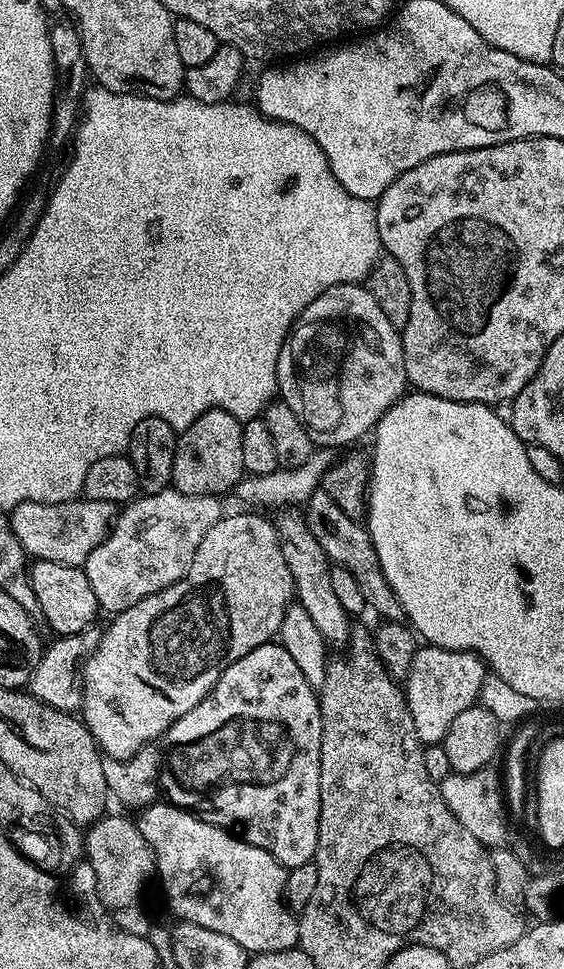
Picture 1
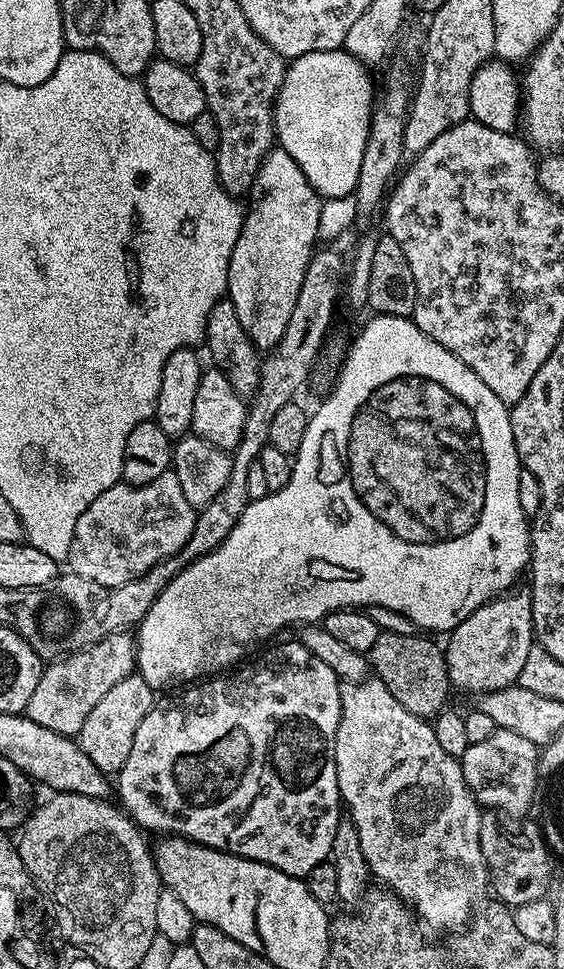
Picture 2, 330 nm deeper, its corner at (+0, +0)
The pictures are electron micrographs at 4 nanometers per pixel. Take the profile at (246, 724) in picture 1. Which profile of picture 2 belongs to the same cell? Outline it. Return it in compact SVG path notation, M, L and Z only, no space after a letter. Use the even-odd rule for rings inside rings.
M299 642L280 644L277 648L270 649L265 656L258 657L256 664L247 664L227 674L217 674L205 679L195 686L185 687L181 691L185 692L174 697L169 704L160 702L149 710L146 718L142 718L142 726L138 726L138 734L134 734L134 747L130 750L130 758L126 758L126 766L122 766L118 773L121 800L119 803L123 811L132 817L132 821L149 833L152 831L160 832L156 834L184 836L195 844L205 844L207 848L216 848L219 852L228 852L231 856L241 856L247 860L257 860L291 876L306 878L310 870L318 866L318 862L331 857L334 834L338 834L342 819L342 801L334 758L334 742L342 714L342 681L334 674L334 670L330 670L330 666L326 666L326 662L322 662L322 658L310 654L310 650L306 650L306 646Z

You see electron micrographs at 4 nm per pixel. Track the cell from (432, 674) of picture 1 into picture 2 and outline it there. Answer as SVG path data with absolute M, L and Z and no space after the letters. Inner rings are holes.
M509 590L503 596L486 602L470 618L466 618L458 627L447 633L448 644L443 645L444 661L448 671L448 683L460 692L476 692L483 694L509 688L517 683L522 674L522 666L526 663L526 654L530 654L534 643L532 631L532 593L524 590Z

